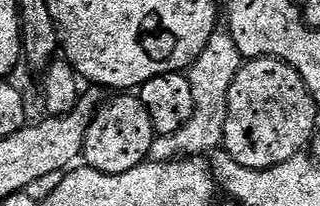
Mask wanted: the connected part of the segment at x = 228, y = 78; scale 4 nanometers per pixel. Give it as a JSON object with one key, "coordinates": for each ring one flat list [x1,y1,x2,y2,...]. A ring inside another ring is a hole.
{"coordinates":[[219,23,213,29,207,45,197,56,187,73,191,83,191,92,194,94,195,115,193,120,183,126,175,137,156,136,147,158,149,161,167,162,181,158,203,157,224,144,229,91,235,75,241,70,242,64,241,52,230,37,228,24]]}

